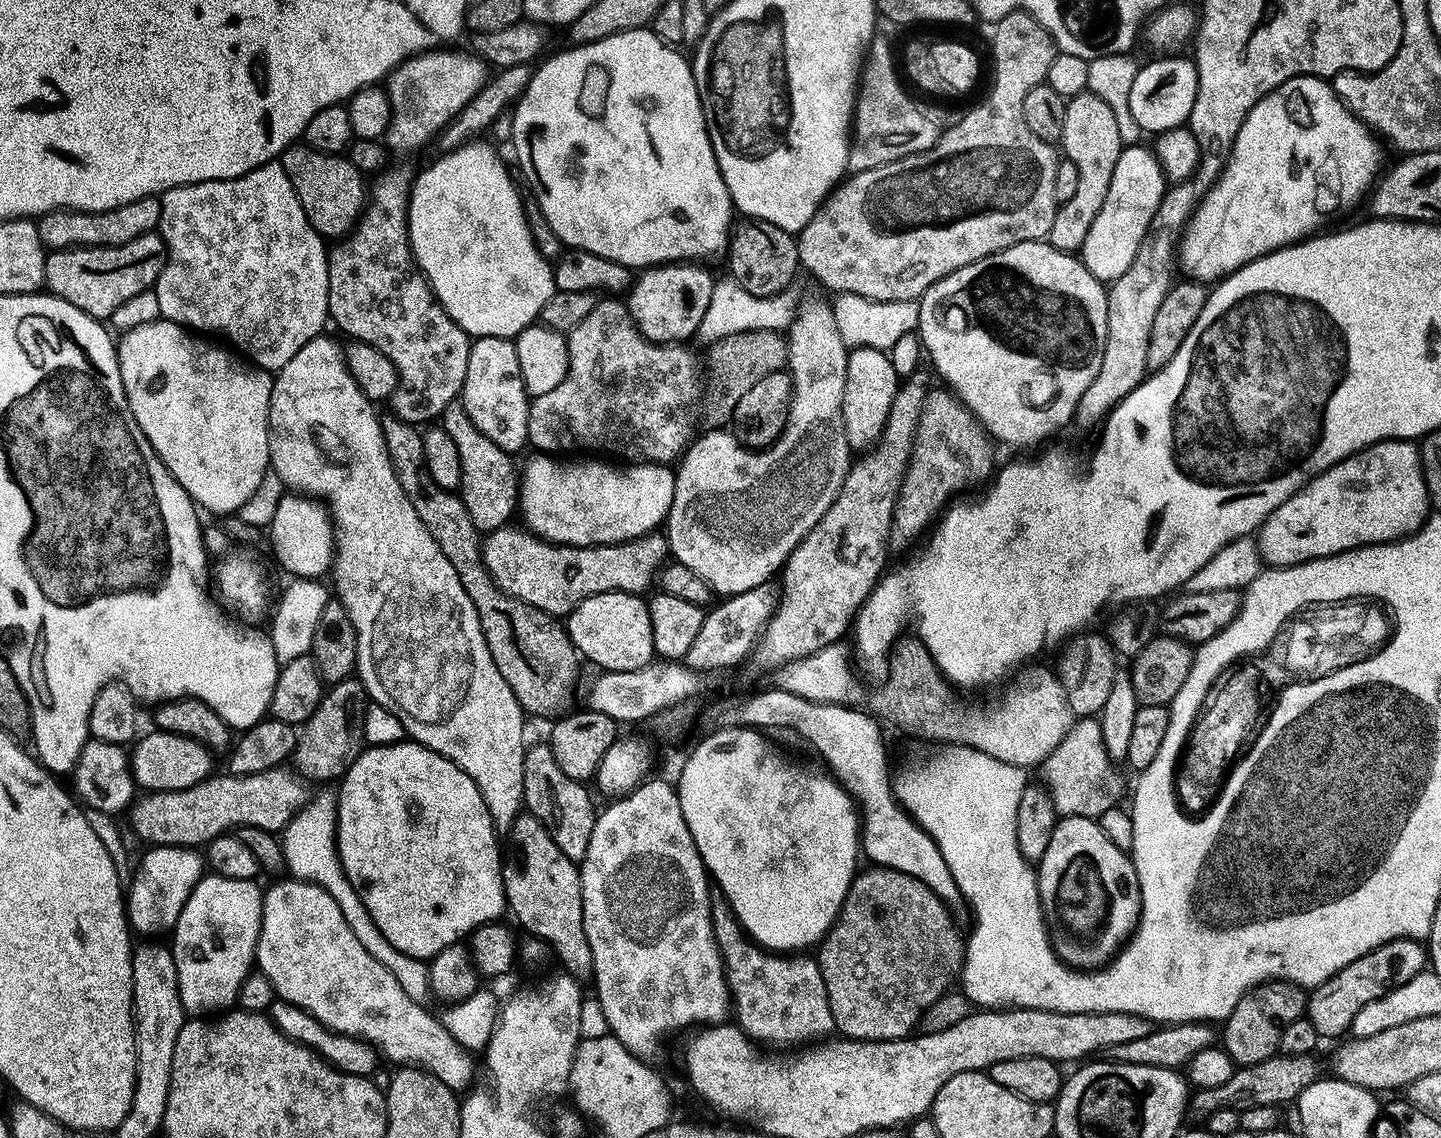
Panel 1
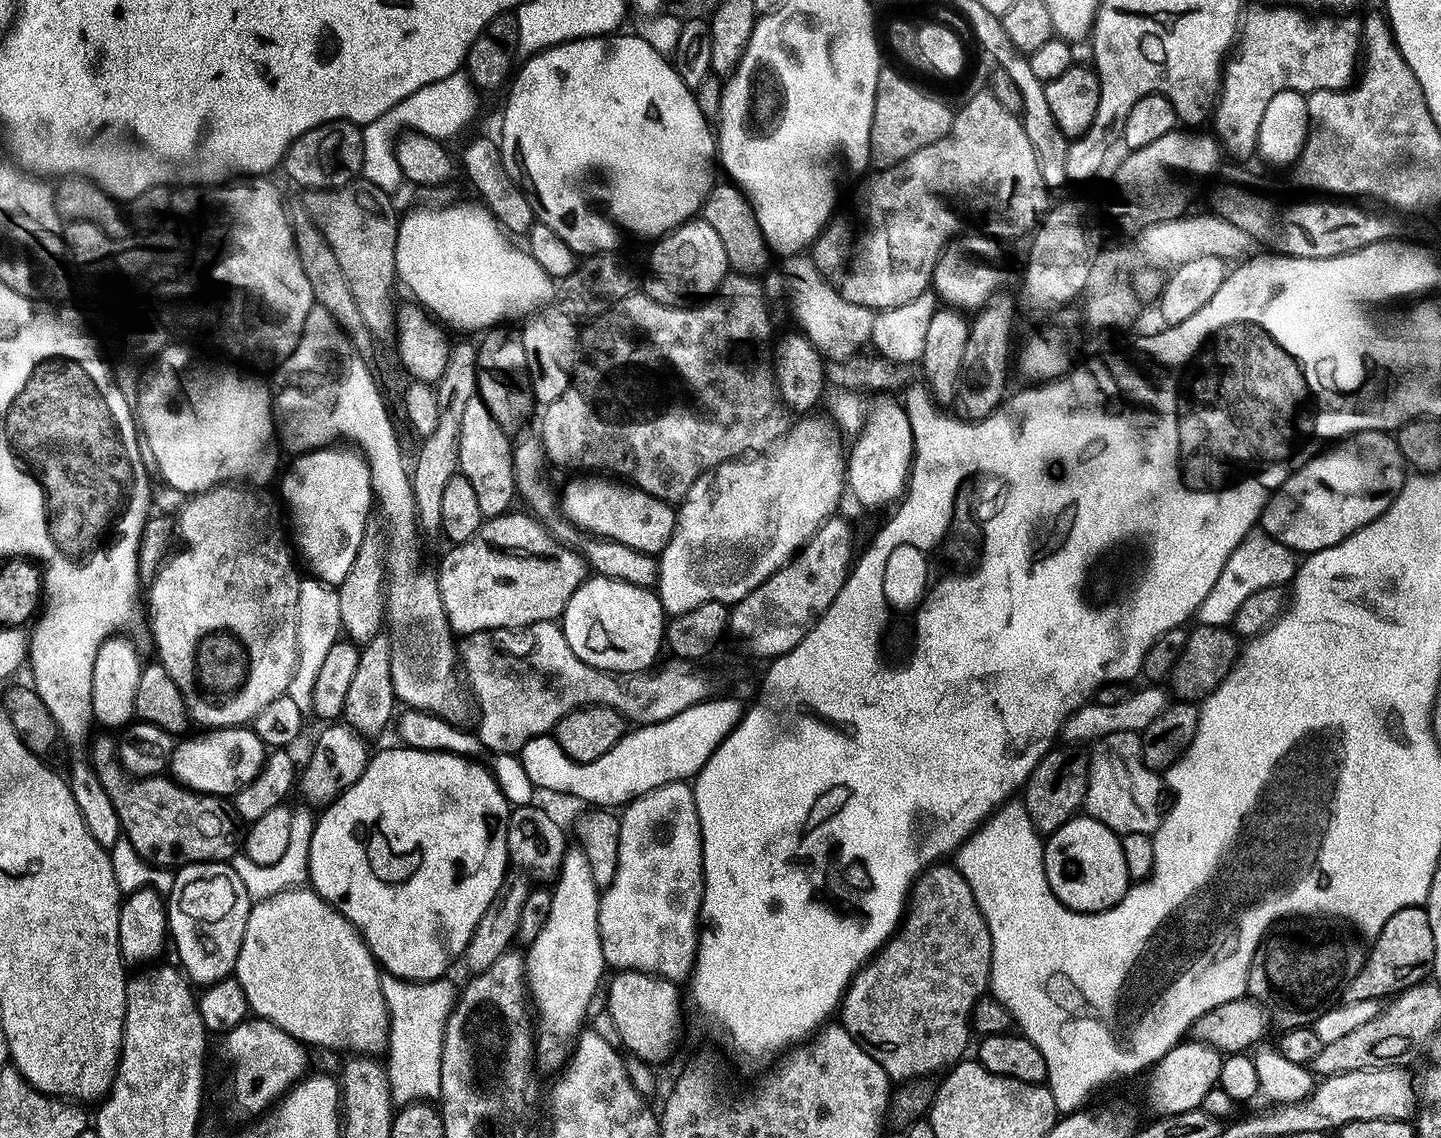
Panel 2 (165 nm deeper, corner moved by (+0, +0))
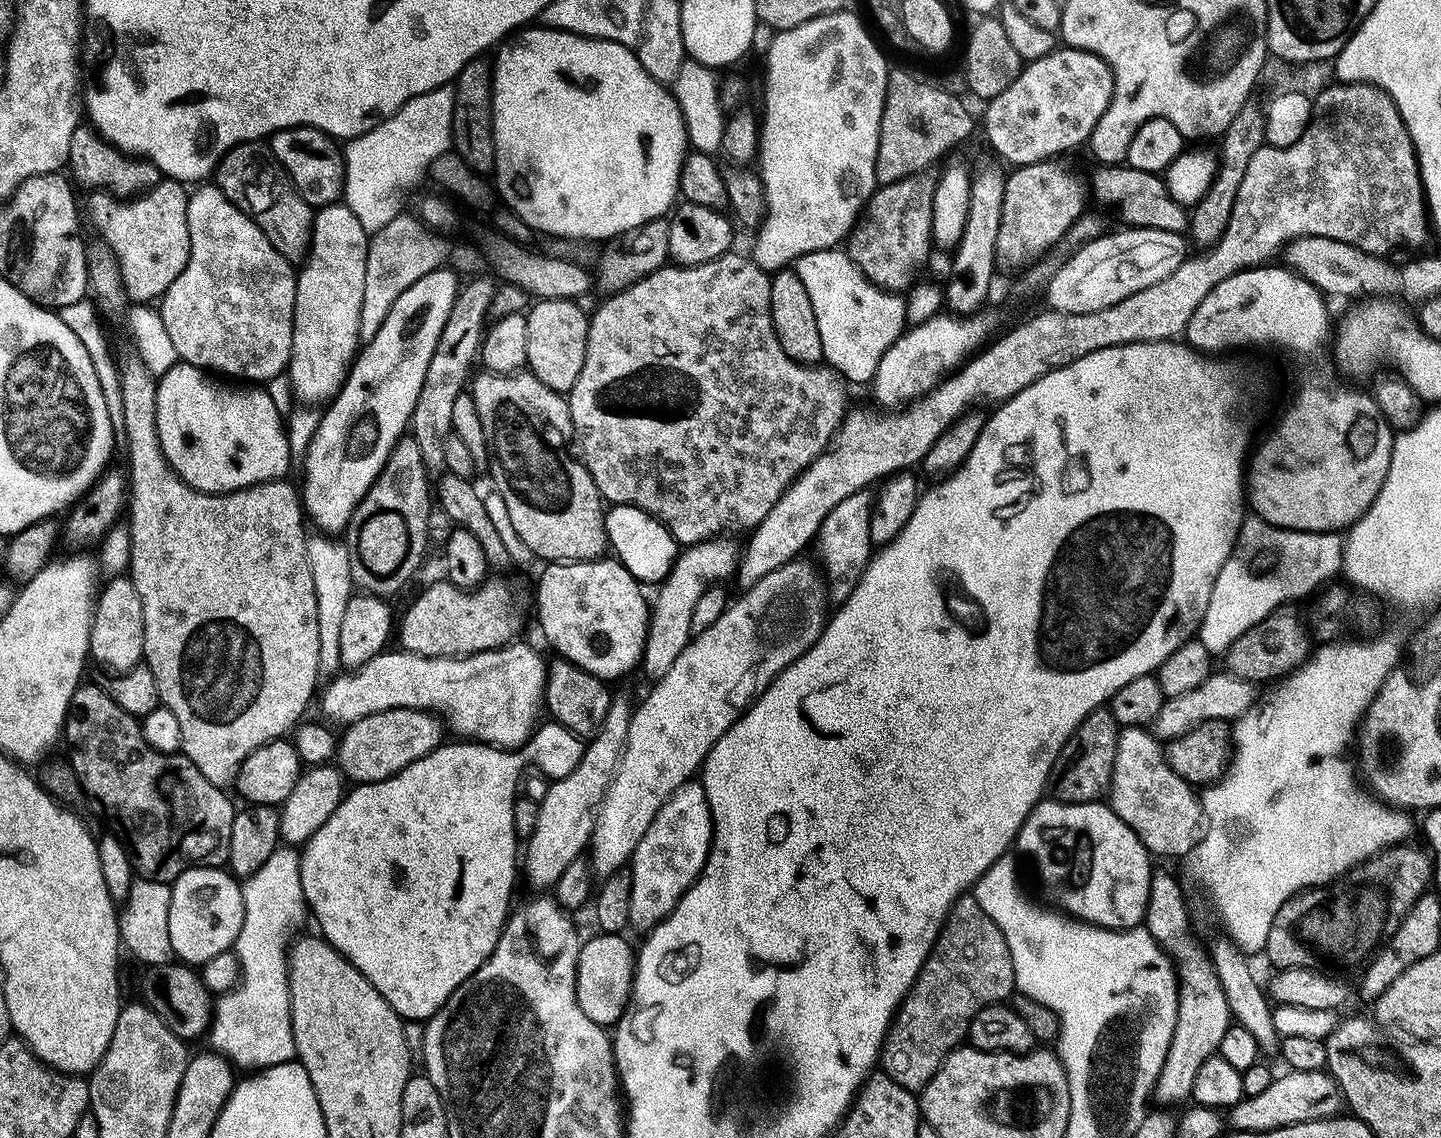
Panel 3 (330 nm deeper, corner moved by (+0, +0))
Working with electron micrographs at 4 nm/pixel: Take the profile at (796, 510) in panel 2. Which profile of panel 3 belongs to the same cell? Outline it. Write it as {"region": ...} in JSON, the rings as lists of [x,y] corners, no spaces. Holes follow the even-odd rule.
{"region":[[[713,538],[700,544],[687,545],[675,559],[668,576],[659,585],[660,593],[656,596],[656,604],[650,608],[648,636],[645,638],[642,672],[648,677],[652,672],[661,672],[664,676],[670,666],[674,666],[674,658],[682,654],[682,650],[692,639],[690,630],[690,614],[694,614],[694,606],[698,598],[711,584],[727,581],[738,567],[738,548],[732,538]]]}

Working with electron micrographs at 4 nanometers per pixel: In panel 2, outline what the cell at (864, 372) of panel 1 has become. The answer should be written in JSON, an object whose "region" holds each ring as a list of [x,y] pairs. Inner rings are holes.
{"region":[[[880,394],[871,401],[866,412],[864,427],[855,437],[856,445],[852,448],[852,454],[846,458],[846,488],[852,496],[864,508],[884,508],[887,504],[895,505],[905,495],[908,478],[912,471],[912,427],[910,418],[906,414],[903,403],[892,401],[893,397],[888,394]]]}

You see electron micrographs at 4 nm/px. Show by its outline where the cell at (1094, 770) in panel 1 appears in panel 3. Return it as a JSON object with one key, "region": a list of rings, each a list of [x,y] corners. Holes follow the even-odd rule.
{"region":[[[1121,727],[1118,738],[1118,750],[1114,758],[1114,770],[1112,771],[1112,786],[1110,789],[1110,807],[1148,849],[1153,857],[1180,856],[1187,857],[1192,847],[1200,841],[1202,835],[1202,800],[1194,793],[1193,785],[1183,780],[1168,765],[1166,748],[1160,740],[1153,735],[1147,727]]]}

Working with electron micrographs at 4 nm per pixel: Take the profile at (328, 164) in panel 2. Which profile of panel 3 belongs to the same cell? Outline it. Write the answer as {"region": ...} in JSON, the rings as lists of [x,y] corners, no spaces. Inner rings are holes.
{"region":[[[303,124],[272,133],[270,151],[288,174],[293,188],[307,204],[323,206],[337,203],[344,194],[344,154],[341,145],[328,133]]]}

